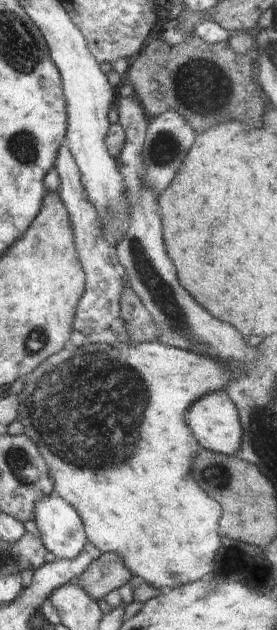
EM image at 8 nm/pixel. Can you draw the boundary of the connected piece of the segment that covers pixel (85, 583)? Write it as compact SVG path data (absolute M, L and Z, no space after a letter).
M102 553L77 579L80 588L86 592L88 598L98 602L108 593L119 589L132 578L132 572L124 568L124 562L118 554Z

